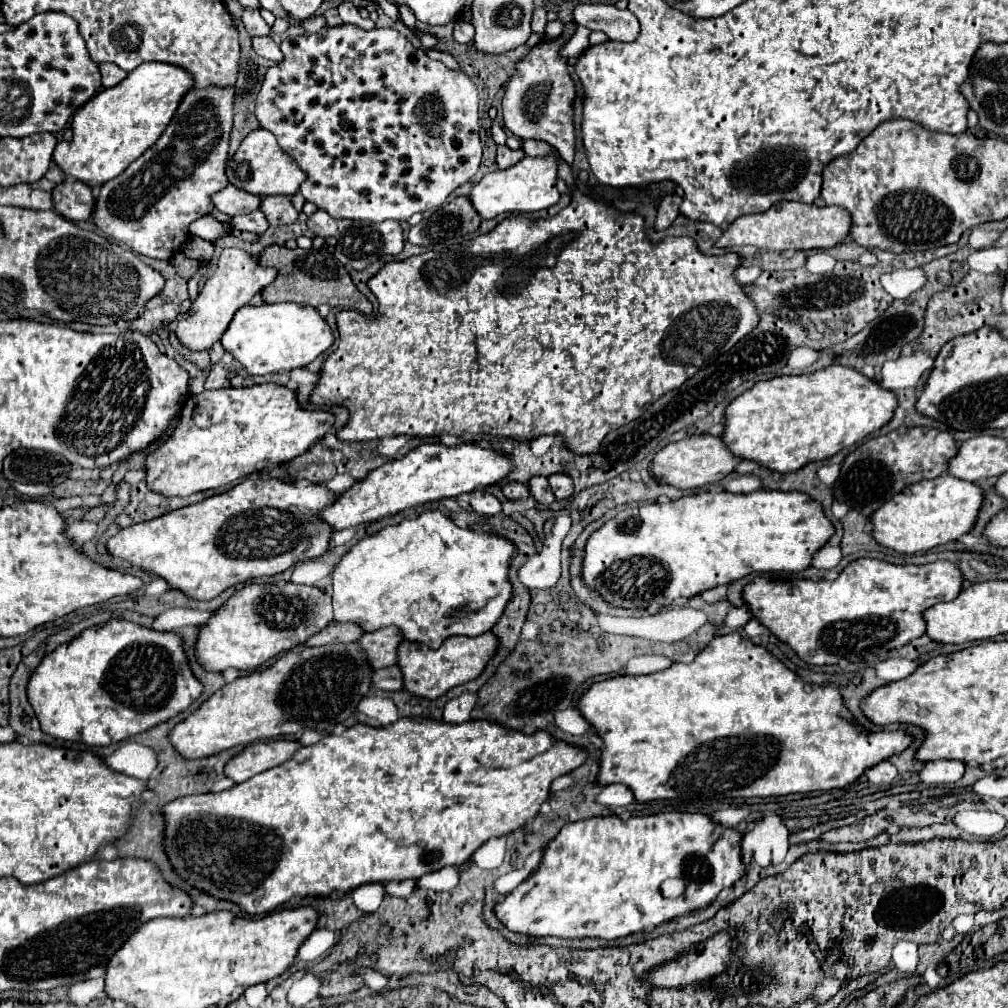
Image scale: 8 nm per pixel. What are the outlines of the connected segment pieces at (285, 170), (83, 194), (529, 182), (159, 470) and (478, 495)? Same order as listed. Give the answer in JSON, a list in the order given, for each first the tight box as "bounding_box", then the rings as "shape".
[{"bounding_box":[226,128,308,196],"shape":[[[264,128],[250,132],[242,140],[238,152],[226,164],[226,176],[228,176],[228,182],[234,184],[236,188],[246,190],[250,194],[258,194],[258,196],[274,196],[274,194],[292,196],[298,192],[304,178],[308,178],[308,174],[300,170],[296,160],[290,154],[284,154],[284,150],[280,150],[280,144],[276,142],[274,134]]]},{"bounding_box":[52,180,96,222],"shape":[[[66,180],[54,188],[52,196],[56,200],[56,212],[72,222],[86,222],[94,214],[96,198],[84,182]]]},{"bounding_box":[470,156,560,218],"shape":[[[554,156],[524,158],[508,170],[496,170],[486,174],[470,192],[470,200],[482,218],[496,218],[504,212],[538,212],[558,204],[560,194],[556,190],[560,162]]]},{"bounding_box":[146,384,334,496],"shape":[[[256,384],[252,388],[222,388],[190,394],[176,428],[168,438],[146,458],[146,482],[148,488],[164,496],[190,496],[210,488],[222,488],[230,482],[246,478],[254,472],[268,468],[270,464],[288,462],[304,452],[312,444],[324,438],[334,428],[334,414],[324,410],[304,410],[298,404],[294,390],[280,384]]]},{"bounding_box":[470,490,500,516],"shape":[[[474,490],[470,494],[470,508],[482,516],[494,516],[494,514],[500,514],[500,502],[496,496],[492,496],[490,492],[486,490]]]}]

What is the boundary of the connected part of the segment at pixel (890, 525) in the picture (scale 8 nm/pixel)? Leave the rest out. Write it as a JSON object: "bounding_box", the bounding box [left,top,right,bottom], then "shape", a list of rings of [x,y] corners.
{"bounding_box":[870,474,984,552],"shape":[[[942,474],[938,478],[912,484],[882,504],[870,518],[874,524],[872,534],[878,544],[896,552],[926,552],[936,546],[956,542],[960,536],[968,534],[978,522],[982,504],[984,490],[978,484]]]}

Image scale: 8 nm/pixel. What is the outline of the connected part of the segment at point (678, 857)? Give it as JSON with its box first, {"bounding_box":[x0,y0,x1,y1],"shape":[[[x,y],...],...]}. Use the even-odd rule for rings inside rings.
{"bounding_box":[496,812,746,940],"shape":[[[662,812],[662,814],[652,814],[652,816],[630,816],[628,820],[622,820],[620,816],[596,816],[596,818],[588,818],[588,820],[580,820],[580,822],[572,822],[566,824],[560,834],[546,846],[546,854],[542,858],[540,868],[526,880],[522,882],[516,890],[512,890],[510,894],[504,896],[502,902],[496,904],[496,916],[512,930],[512,932],[522,932],[522,934],[530,934],[530,936],[558,936],[558,938],[604,938],[604,940],[614,940],[614,938],[622,938],[628,934],[634,934],[638,930],[644,928],[656,928],[668,920],[672,920],[674,916],[684,916],[696,910],[706,908],[708,904],[712,904],[718,894],[726,888],[732,888],[740,878],[746,876],[746,864],[742,862],[742,842],[744,832],[738,828],[728,828],[722,824],[716,824],[710,816],[706,814],[690,814],[690,812]],[[666,878],[684,878],[688,882],[686,892],[678,898],[664,898],[660,892],[660,884]]]}

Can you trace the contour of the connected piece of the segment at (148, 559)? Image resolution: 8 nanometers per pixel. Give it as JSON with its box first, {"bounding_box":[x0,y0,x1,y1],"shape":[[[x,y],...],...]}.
{"bounding_box":[108,478,336,600],"shape":[[[278,478],[244,480],[228,492],[216,494],[192,506],[168,512],[156,520],[144,524],[132,524],[120,530],[108,542],[112,556],[122,558],[142,570],[150,570],[164,578],[172,588],[182,590],[196,600],[212,600],[226,588],[246,584],[252,578],[274,576],[286,572],[290,566],[324,556],[330,550],[334,530],[322,522],[320,510],[328,508],[336,500],[336,492],[322,484],[296,484]]]}

